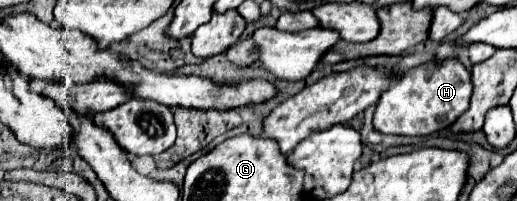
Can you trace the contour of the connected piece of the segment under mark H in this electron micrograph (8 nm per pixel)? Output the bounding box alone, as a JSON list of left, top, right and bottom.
[372,60,472,136]

